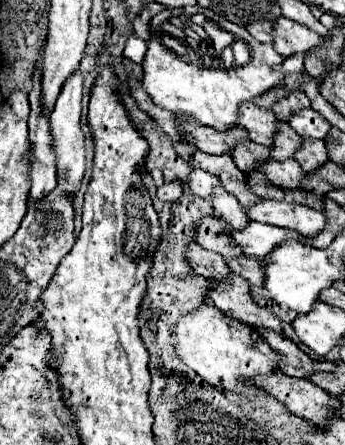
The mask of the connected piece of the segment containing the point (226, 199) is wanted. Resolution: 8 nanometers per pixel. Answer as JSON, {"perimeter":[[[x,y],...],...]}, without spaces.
{"perimeter":[[[223,186],[213,188],[211,204],[215,208],[215,214],[219,218],[223,218],[227,224],[231,224],[233,228],[245,228],[245,224],[249,222],[243,212],[243,206],[237,202],[237,198],[233,194],[225,192]]]}

